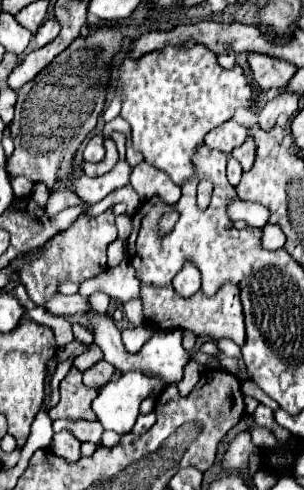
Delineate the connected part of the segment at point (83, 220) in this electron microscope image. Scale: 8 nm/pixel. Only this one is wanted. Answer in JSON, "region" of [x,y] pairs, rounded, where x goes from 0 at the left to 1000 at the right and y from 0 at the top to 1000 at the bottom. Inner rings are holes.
{"region":[[[368,427],[342,431],[322,443],[276,443],[263,439],[237,463],[224,463],[217,471],[204,471],[197,480],[184,480],[138,512],[118,529],[105,529],[92,541],[79,541],[66,549],[66,569],[92,590],[99,610],[118,622],[151,622],[151,614],[164,614],[184,598],[191,598],[191,582],[211,573],[237,573],[237,578],[270,578],[276,569],[316,565],[329,553],[349,549],[349,504],[355,496],[368,496],[382,488],[382,459],[375,459],[375,435]]]}

